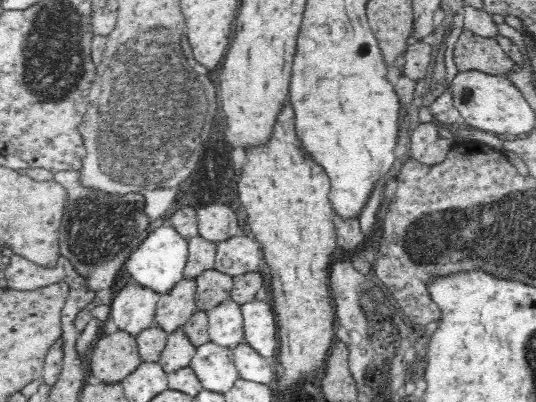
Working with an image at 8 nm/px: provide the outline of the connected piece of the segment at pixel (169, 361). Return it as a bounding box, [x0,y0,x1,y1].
[158,328,196,373]

